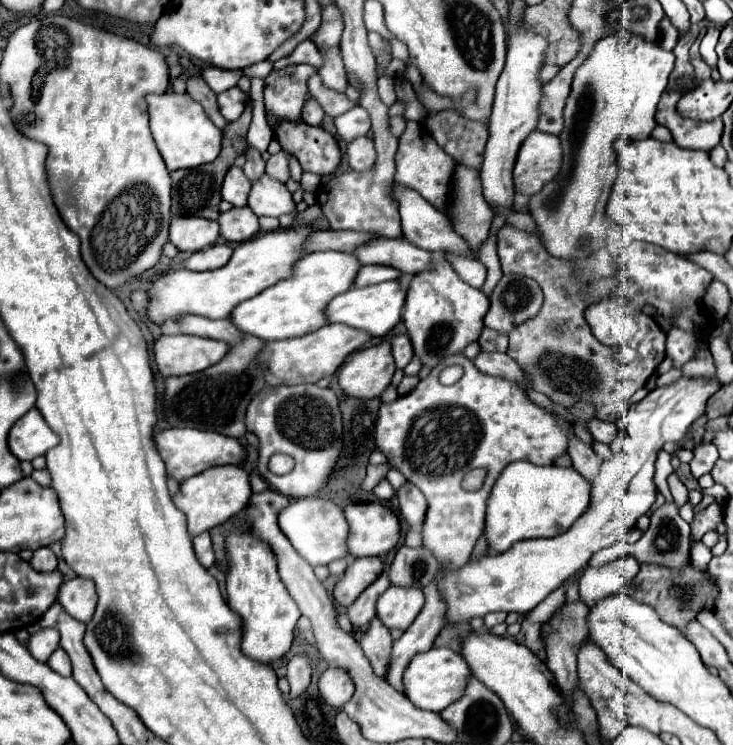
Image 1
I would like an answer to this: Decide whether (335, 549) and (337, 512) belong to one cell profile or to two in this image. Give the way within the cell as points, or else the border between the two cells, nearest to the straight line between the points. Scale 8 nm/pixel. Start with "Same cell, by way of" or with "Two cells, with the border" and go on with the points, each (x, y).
Same cell, by way of (326, 532)

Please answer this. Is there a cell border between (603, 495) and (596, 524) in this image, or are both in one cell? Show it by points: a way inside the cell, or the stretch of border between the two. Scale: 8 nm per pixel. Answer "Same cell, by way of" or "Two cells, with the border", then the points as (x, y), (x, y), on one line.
Same cell, by way of (598, 508)

